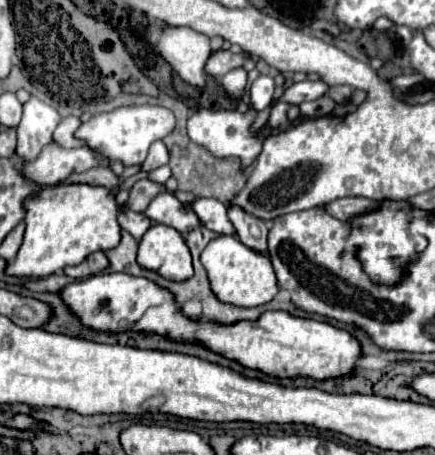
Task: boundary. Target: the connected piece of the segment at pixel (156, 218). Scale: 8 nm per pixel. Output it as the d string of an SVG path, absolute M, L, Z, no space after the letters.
M160 193L158 197L154 197L144 215L150 217L154 223L164 223L174 227L180 233L198 229L202 225L198 215L190 207L180 203L172 193Z

